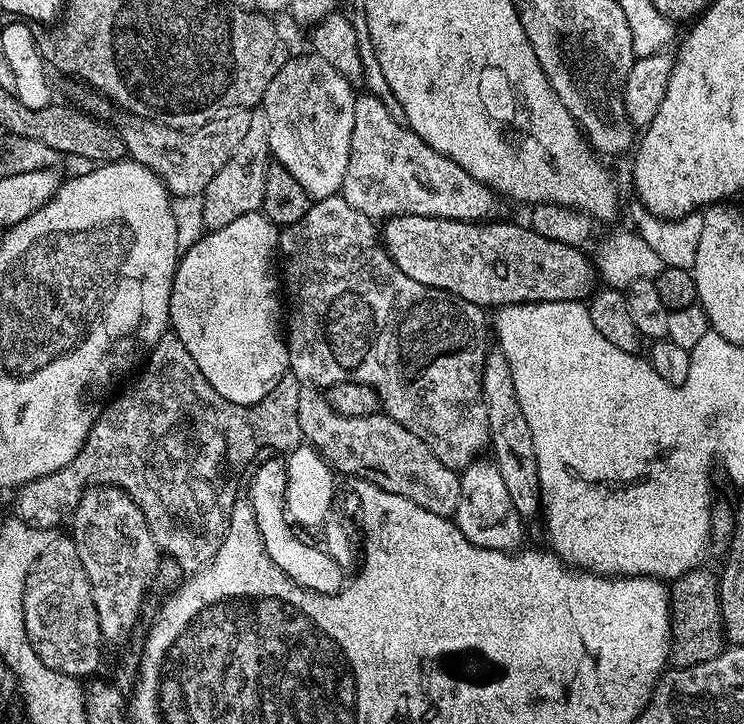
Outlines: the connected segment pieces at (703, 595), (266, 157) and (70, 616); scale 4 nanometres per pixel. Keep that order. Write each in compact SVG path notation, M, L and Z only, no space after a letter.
M707 567L692 568L686 574L671 581L670 592L674 597L674 643L670 653L673 668L698 666L718 658L726 647L724 619L720 609L720 586L715 575L707 572Z
M263 110L252 112L250 126L246 126L246 135L242 142L238 142L238 150L230 154L230 162L214 174L210 186L202 194L204 202L202 206L202 218L205 229L230 226L234 218L242 218L242 214L259 212L264 206L264 191L266 190L266 170L273 159L270 137L267 134L267 116Z
M53 539L52 545L38 558L38 562L34 562L26 578L24 617L30 646L34 646L38 658L42 658L50 670L77 678L88 678L99 673L96 671L100 668L102 637L98 610L94 610L94 594L72 539Z

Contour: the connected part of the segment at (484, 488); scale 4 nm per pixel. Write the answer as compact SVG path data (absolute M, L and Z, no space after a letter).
M477 458L473 464L459 473L459 477L458 510L454 517L458 530L462 530L462 534L470 538L470 542L474 542L474 546L499 552L519 549L519 544L524 540L525 521L514 506L496 463L488 458Z

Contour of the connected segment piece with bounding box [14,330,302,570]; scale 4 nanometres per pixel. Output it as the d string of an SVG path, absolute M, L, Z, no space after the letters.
M171 330L165 332L164 338L158 341L155 348L148 353L146 363L139 369L139 372L140 377L137 378L136 384L130 385L120 397L117 395L115 398L109 399L108 403L105 404L99 418L94 422L94 426L90 430L90 434L86 438L82 450L74 458L74 462L62 466L62 470L58 470L54 474L46 474L34 482L23 485L15 493L15 496L17 496L14 512L15 515L25 520L30 526L56 530L56 527L63 520L65 523L71 517L72 513L75 512L76 507L79 506L80 500L88 489L97 486L120 488L142 510L142 514L150 526L150 534L154 538L154 542L159 546L161 553L165 557L173 556L182 567L188 568L187 570L199 570L204 565L212 563L217 550L222 546L224 535L228 532L232 507L235 506L238 499L238 493L236 491L239 488L241 491L242 488L242 482L240 486L240 475L247 470L248 463L263 448L273 448L276 452L288 454L302 444L300 427L298 426L298 394L300 393L302 384L295 376L289 374L282 378L282 382L278 382L278 386L274 386L274 390L270 390L270 394L266 394L266 398L262 398L262 402L258 402L257 404L231 404L226 398L222 398L222 394L218 394L218 390L214 390L214 386L210 386L210 382L206 382L206 378L202 375L202 370L198 370L198 362L194 362L190 358L190 350L186 350L186 346L182 346L182 342L176 338L176 333Z

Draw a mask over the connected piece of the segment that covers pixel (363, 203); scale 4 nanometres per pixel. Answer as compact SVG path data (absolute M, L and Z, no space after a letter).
M357 95L354 102L354 128L350 137L349 165L346 166L342 189L344 200L350 202L354 210L362 210L362 214L373 218L437 216L447 220L487 221L497 200L492 189L466 174L466 170L462 170L462 166L458 166L458 162L449 158L439 147L421 138L399 119L396 121L392 117L393 109L389 108L376 96Z

